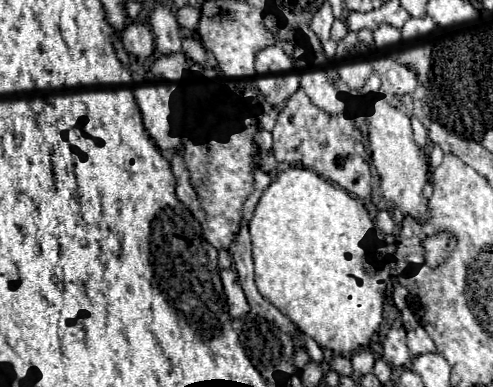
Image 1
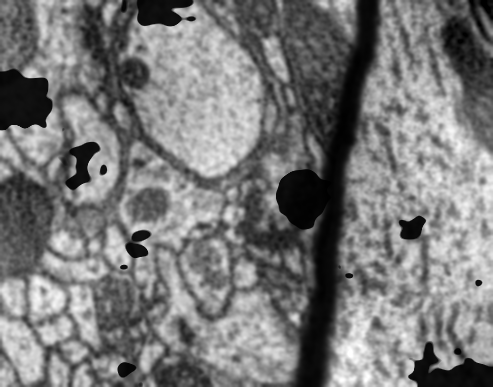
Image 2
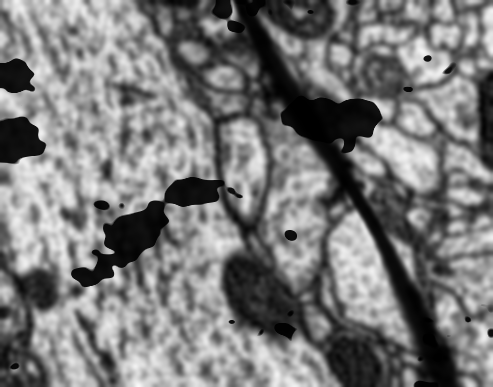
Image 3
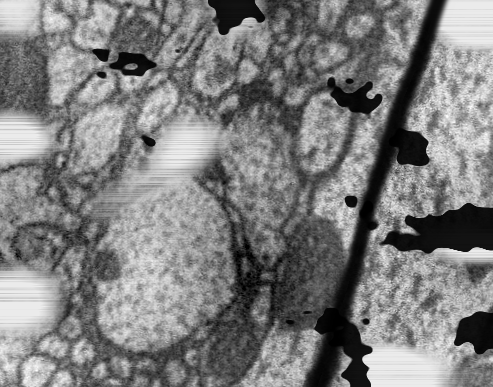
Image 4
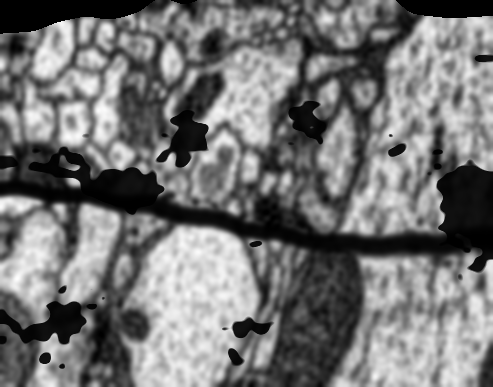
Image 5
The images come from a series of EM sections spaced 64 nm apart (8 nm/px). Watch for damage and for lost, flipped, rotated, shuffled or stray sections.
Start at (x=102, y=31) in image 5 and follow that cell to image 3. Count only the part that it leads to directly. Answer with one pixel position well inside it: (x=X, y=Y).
(x=392, y=0)

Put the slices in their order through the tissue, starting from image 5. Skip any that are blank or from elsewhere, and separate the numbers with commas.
5, 2, 1, 4, 3

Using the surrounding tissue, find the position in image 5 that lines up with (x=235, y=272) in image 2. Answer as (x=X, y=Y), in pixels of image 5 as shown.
(x=242, y=162)

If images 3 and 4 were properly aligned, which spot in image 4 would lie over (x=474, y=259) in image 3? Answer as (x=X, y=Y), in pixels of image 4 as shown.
(x=45, y=226)

